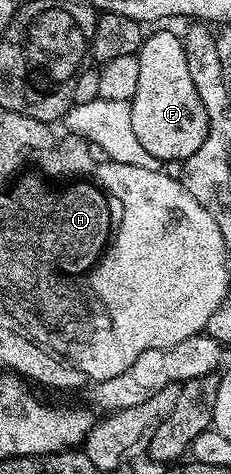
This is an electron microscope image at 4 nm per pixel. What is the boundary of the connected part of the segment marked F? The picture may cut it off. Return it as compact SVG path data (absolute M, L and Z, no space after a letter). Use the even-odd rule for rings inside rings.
M154 31L145 36L142 47L137 53L140 65L140 79L137 82L136 93L130 100L132 113L132 128L140 144L152 153L153 157L161 161L178 159L184 161L204 145L204 137L208 137L208 113L204 113L204 103L196 93L196 86L192 83L191 74L188 73L185 45L181 38L170 31Z

